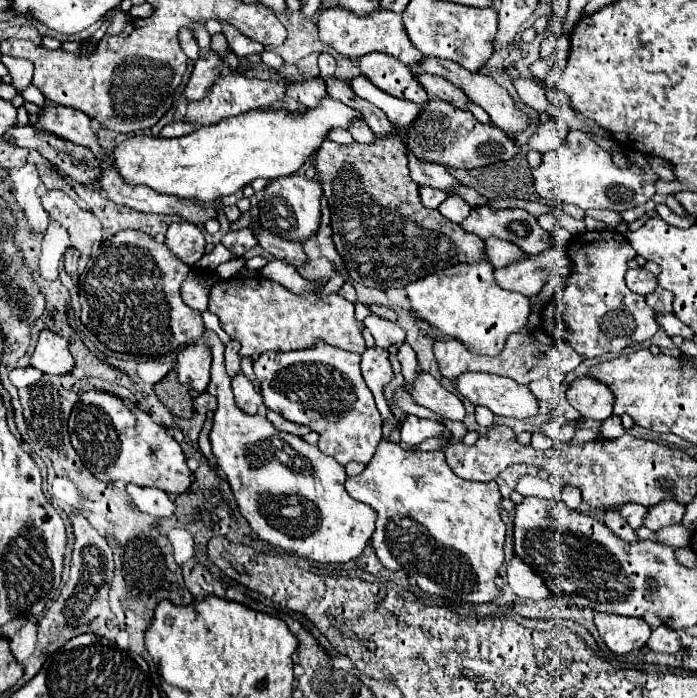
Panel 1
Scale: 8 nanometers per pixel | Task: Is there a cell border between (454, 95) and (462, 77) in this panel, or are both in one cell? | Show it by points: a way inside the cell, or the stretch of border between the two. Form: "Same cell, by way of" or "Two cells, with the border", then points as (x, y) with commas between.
Two cells, with the border (417, 76), (428, 73), (444, 77), (447, 81), (451, 81), (451, 83), (463, 89), (470, 100)

